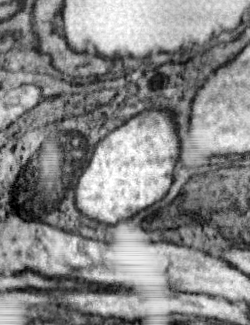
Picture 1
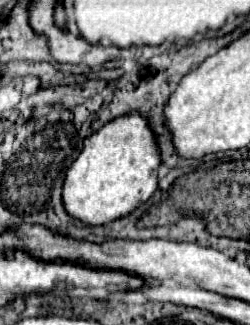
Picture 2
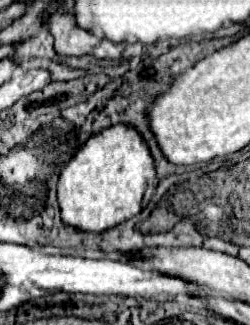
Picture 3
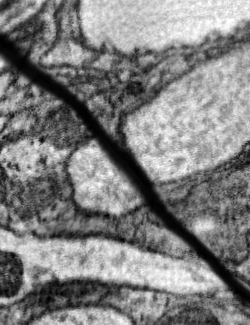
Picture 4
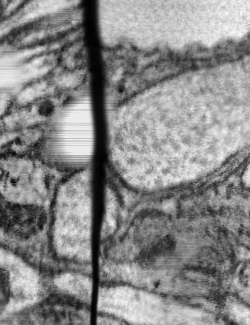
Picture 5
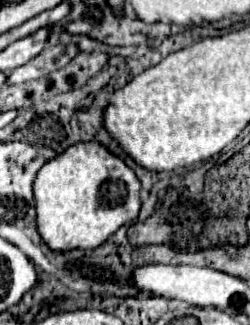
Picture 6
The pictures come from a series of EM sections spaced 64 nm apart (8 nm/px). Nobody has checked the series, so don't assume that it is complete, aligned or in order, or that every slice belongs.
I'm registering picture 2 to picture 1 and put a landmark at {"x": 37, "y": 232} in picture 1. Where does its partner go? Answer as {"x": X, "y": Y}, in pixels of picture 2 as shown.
{"x": 29, "y": 227}

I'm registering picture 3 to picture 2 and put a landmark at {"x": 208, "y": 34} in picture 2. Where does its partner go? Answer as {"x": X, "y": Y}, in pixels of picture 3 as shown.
{"x": 208, "y": 34}

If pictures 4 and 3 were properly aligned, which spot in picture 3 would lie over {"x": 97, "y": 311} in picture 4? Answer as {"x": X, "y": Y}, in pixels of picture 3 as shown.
{"x": 88, "y": 321}

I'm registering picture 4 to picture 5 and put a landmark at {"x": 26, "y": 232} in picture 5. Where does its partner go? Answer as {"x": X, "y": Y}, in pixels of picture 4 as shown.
{"x": 31, "y": 211}

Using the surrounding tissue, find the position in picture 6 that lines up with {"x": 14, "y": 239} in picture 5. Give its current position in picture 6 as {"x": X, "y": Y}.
{"x": 6, "y": 226}

